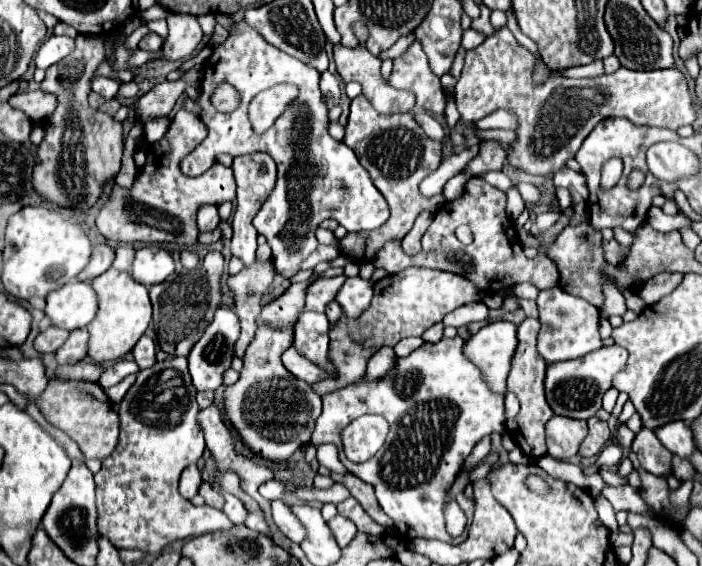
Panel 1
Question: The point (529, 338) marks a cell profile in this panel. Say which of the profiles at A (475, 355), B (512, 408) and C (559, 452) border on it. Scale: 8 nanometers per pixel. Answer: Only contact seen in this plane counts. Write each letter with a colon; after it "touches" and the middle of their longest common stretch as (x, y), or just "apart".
A: touches (512, 358)
B: touches (518, 403)
C: touches (545, 434)

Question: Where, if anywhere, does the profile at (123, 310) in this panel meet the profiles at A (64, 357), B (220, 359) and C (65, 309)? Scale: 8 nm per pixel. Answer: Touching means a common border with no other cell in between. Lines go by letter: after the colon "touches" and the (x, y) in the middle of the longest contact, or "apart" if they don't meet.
A: touches (88, 340)
B: apart
C: touches (98, 303)

